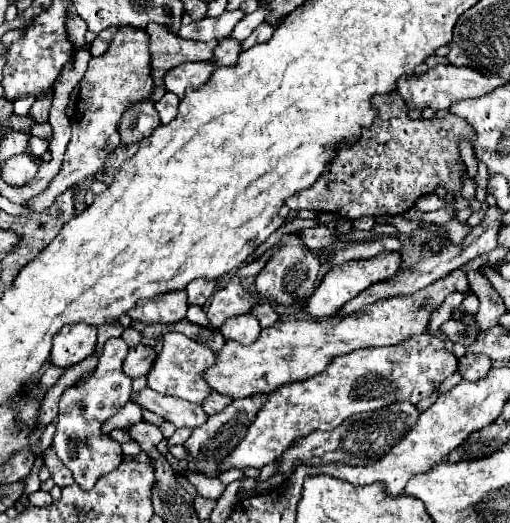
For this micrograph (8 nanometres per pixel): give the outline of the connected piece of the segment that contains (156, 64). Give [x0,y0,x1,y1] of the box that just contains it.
[147,24,217,86]

